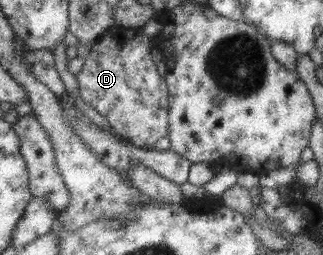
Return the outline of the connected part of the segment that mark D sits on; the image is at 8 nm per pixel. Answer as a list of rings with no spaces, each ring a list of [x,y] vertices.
[[[113,26],[107,33],[92,44],[90,54],[84,61],[80,74],[76,76],[78,92],[86,104],[90,104],[110,124],[111,128],[128,142],[140,148],[154,148],[156,141],[169,131],[169,116],[167,115],[168,87],[164,76],[160,76],[156,63],[150,54],[153,48],[152,39],[144,35],[142,28]]]

